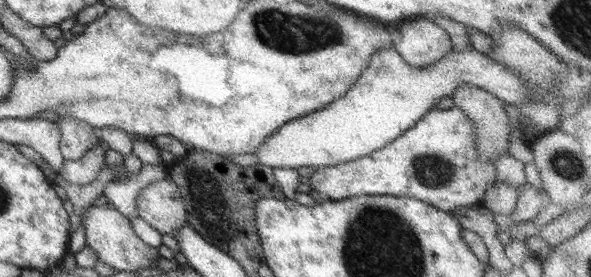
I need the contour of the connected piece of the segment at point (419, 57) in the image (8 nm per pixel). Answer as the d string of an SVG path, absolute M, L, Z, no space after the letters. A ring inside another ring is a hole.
M426 16L401 22L394 31L395 49L414 68L432 66L453 50L449 34Z

